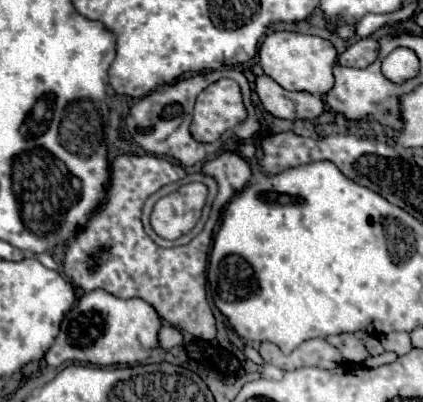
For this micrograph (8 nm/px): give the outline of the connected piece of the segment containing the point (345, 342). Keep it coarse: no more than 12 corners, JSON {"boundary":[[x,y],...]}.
{"boundary":[[355,334],[331,336],[343,360],[361,364],[369,352]]}

